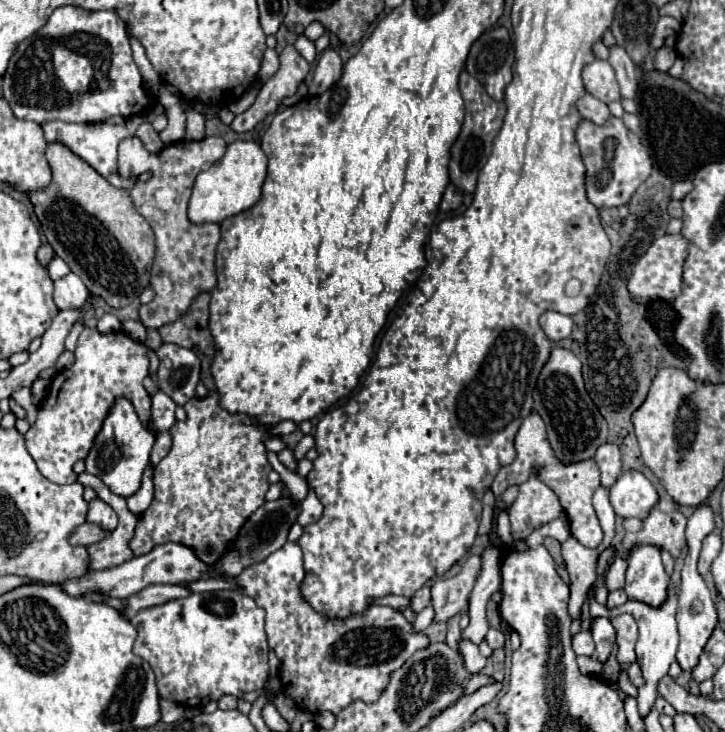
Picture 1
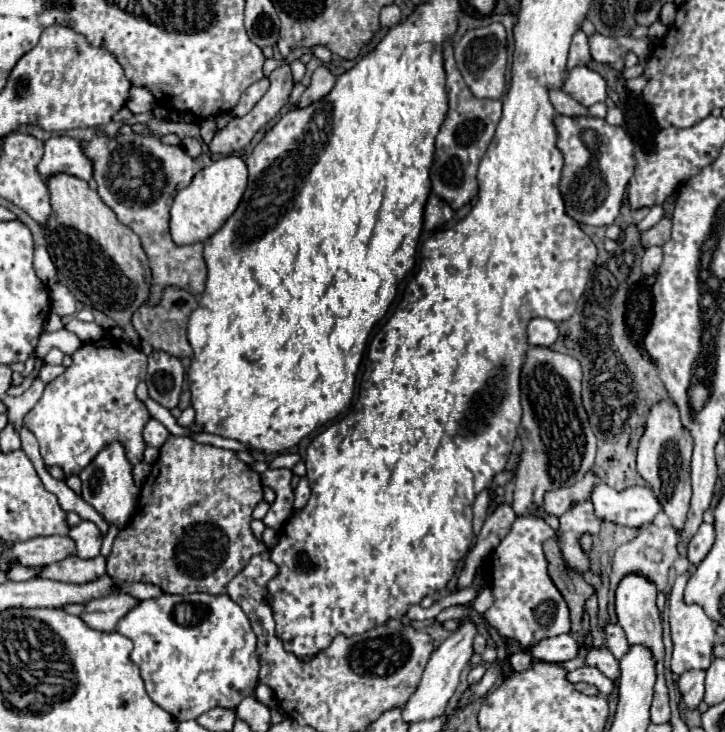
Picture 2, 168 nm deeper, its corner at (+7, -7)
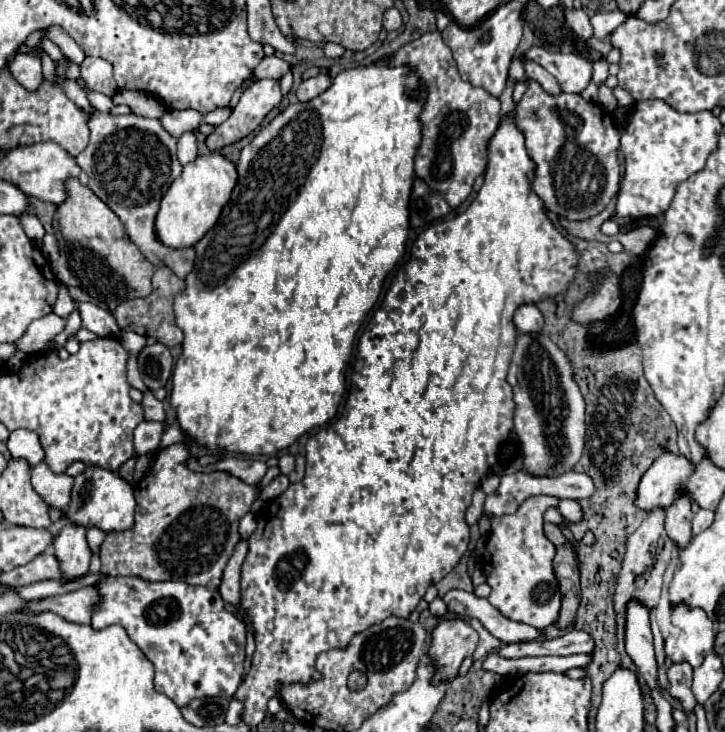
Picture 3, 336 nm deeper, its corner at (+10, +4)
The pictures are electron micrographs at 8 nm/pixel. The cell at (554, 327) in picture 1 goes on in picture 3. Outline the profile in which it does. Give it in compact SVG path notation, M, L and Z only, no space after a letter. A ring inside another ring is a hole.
M521 305L517 311L515 311L515 327L521 331L521 333L539 333L543 329L543 315L541 311L537 309L537 305Z

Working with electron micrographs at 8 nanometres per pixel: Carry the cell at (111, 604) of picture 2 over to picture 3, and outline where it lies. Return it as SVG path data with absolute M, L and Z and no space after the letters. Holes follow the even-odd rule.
M83 587L77 591L65 593L65 595L33 601L29 605L29 609L25 609L25 611L53 611L67 621L89 625L91 615L93 615L93 607L99 601L101 601L101 595L97 593L95 587Z

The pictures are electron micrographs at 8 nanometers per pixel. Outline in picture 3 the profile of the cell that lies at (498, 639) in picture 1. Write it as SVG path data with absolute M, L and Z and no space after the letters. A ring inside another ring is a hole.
M443 619L433 631L429 655L437 665L435 681L451 681L465 657L475 651L477 631L463 619Z

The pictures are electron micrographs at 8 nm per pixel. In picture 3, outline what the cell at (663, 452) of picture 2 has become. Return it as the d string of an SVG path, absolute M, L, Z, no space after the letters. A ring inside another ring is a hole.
M687 493L679 495L677 501L673 501L673 505L669 505L665 509L665 529L669 533L669 537L679 545L685 547L691 541L691 519L693 519L693 511L691 511L691 497Z

